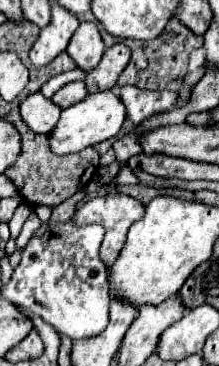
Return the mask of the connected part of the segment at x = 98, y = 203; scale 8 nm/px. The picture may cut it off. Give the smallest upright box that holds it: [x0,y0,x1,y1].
[73,194,145,264]

